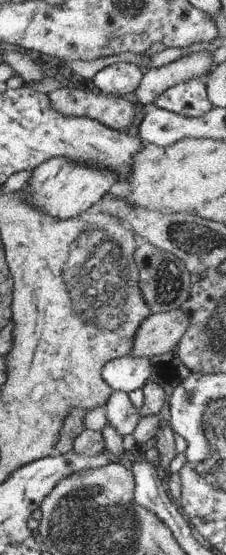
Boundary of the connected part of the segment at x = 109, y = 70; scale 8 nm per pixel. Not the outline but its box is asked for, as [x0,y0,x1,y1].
[93,62,143,95]

